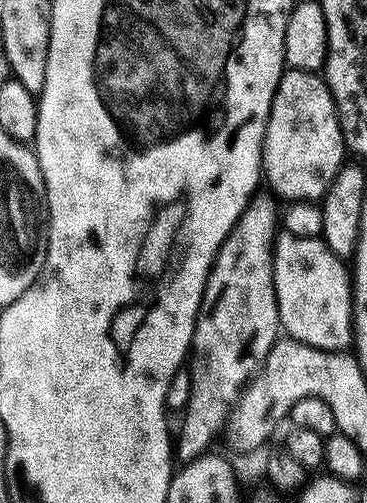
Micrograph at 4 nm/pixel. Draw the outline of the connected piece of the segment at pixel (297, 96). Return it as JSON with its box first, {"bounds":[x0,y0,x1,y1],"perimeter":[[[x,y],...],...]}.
{"bounds":[262,68,348,202],"perimeter":[[[287,68],[274,92],[262,143],[262,171],[269,192],[283,202],[321,202],[348,157],[330,88],[317,72]]]}

